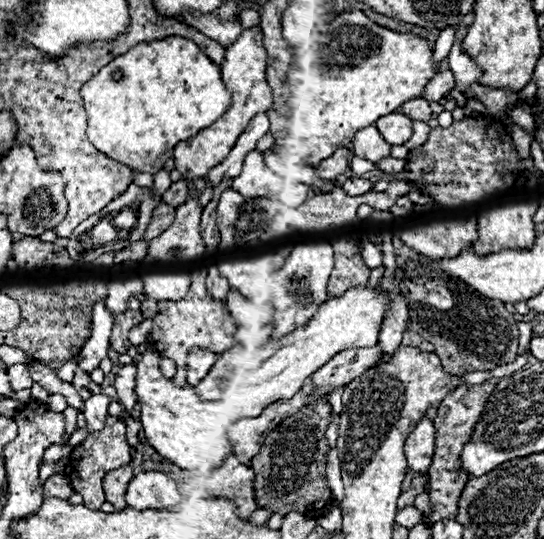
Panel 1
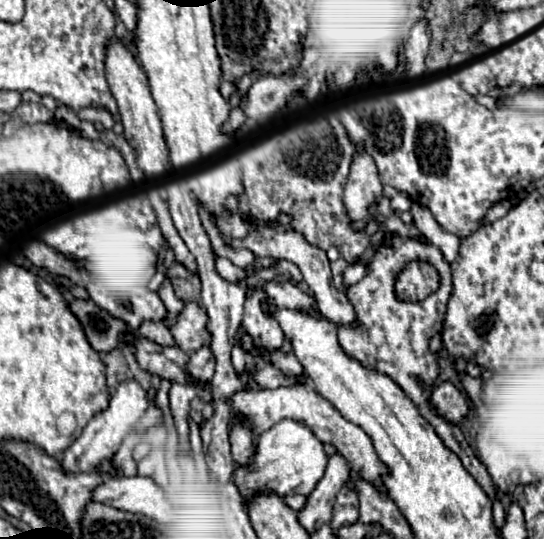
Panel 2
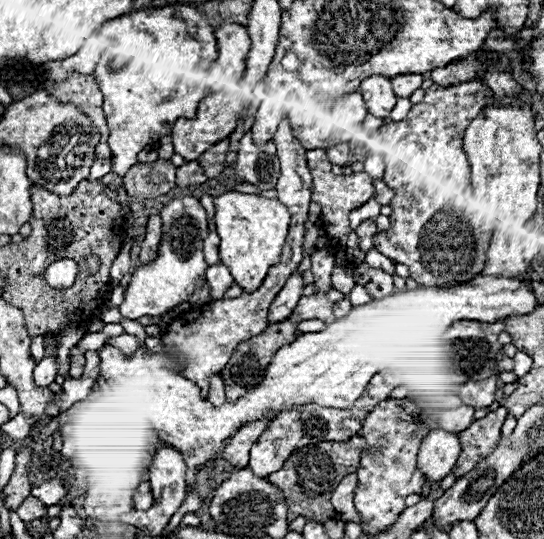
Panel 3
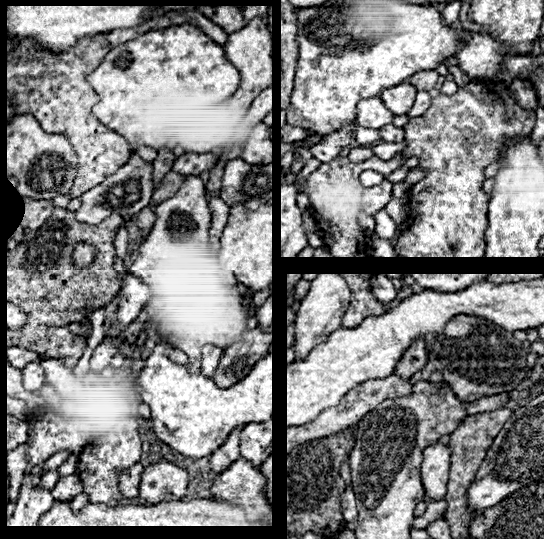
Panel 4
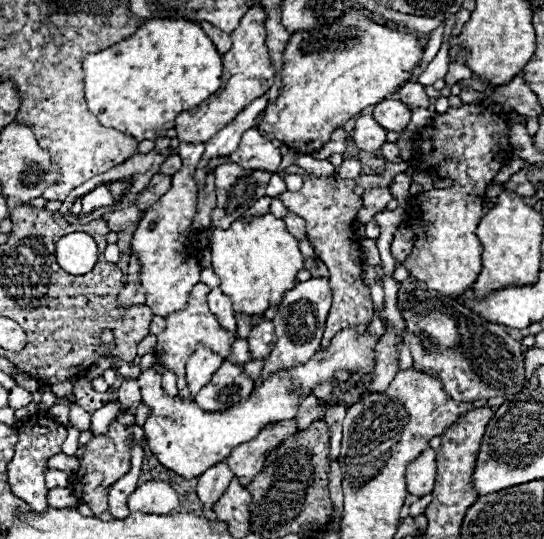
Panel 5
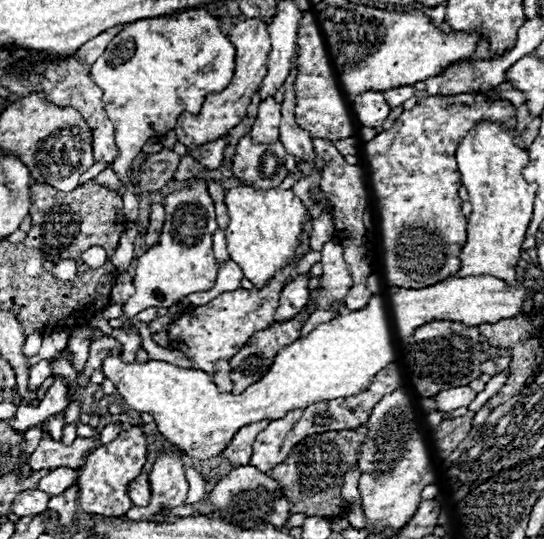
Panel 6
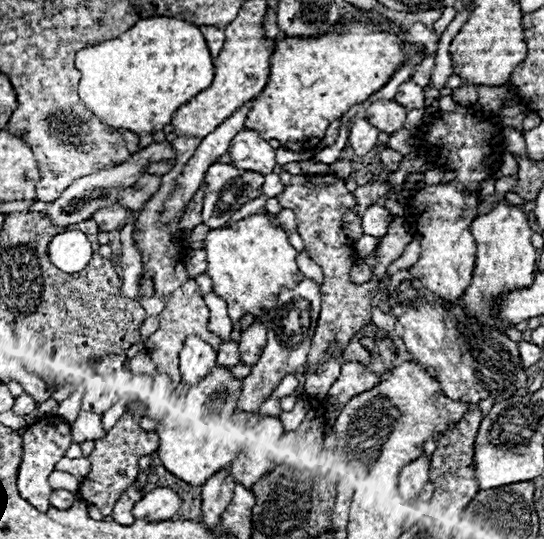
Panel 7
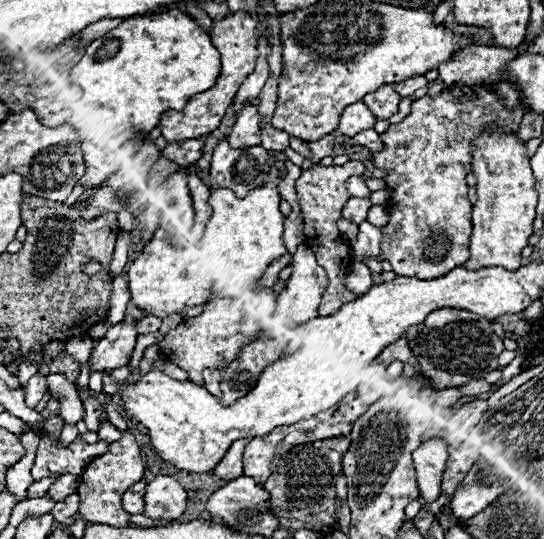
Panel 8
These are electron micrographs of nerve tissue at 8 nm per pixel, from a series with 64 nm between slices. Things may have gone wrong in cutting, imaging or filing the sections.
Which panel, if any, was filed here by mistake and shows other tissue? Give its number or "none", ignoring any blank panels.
2

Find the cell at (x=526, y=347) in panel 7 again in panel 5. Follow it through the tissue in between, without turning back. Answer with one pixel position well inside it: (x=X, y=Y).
(x=535, y=358)

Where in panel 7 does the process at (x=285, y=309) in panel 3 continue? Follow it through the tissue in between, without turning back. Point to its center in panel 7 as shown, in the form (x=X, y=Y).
(x=252, y=343)

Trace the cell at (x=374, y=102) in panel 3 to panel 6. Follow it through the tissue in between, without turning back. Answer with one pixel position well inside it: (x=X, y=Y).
(x=371, y=107)

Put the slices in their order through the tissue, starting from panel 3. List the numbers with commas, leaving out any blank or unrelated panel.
3, 6, 8, 4, 1, 5, 7

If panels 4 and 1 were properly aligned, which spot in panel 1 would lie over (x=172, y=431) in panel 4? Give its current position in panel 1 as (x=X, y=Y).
(x=162, y=437)

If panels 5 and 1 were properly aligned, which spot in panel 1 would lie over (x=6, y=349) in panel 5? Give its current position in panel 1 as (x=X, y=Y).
(x=2, y=331)

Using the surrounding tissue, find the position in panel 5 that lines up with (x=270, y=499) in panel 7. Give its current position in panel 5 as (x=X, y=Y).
(x=263, y=496)

